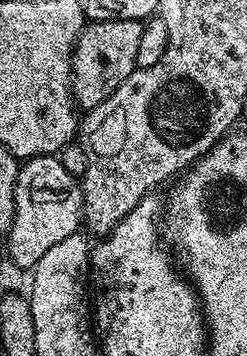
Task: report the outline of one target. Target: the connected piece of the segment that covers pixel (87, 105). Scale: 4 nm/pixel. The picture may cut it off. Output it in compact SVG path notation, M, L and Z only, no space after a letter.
M111 20L110 22L89 22L77 38L77 46L73 50L73 101L82 111L88 112L94 110L99 104L103 104L107 99L113 97L113 93L131 76L133 70L138 69L137 57L139 56L139 40L143 37L143 25L135 20Z

